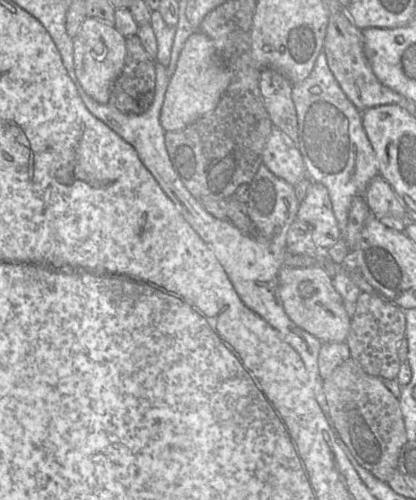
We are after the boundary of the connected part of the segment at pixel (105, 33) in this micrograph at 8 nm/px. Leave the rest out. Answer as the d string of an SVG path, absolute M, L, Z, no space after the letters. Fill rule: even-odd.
M87 17L73 37L75 76L84 92L100 104L108 103L112 86L121 74L126 58L126 37L114 25Z

